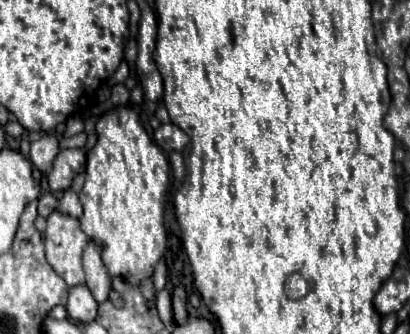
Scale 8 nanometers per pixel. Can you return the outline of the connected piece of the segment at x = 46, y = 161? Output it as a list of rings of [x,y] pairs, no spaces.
[[[44,135],[30,147],[30,161],[40,173],[48,173],[52,169],[52,163],[56,155],[60,153],[60,141],[56,135]]]

